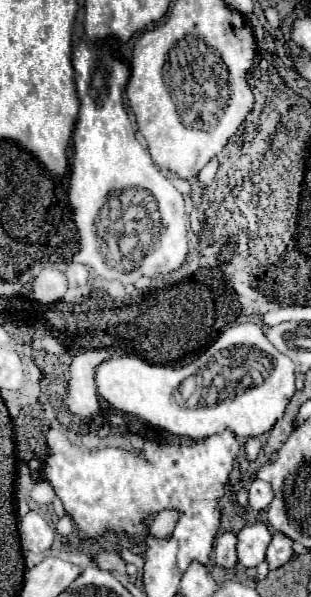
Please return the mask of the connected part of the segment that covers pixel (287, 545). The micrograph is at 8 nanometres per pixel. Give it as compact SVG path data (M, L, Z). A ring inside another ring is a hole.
M273 533L273 541L267 547L267 555L265 561L269 565L269 569L279 569L283 567L293 555L293 541L289 537L283 537L283 533Z

